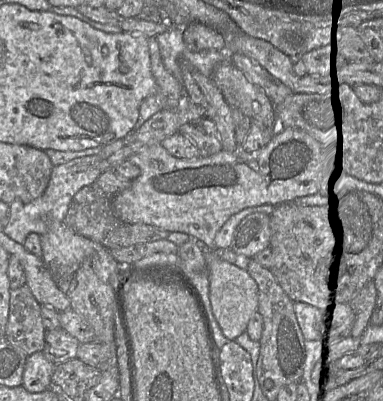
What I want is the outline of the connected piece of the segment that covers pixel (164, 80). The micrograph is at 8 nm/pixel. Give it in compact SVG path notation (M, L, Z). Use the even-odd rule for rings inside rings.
M148 38L151 71L157 84L157 91L145 98L139 108L139 119L135 130L162 109L175 106L185 91L180 79L166 70L162 62L160 49L155 38Z

